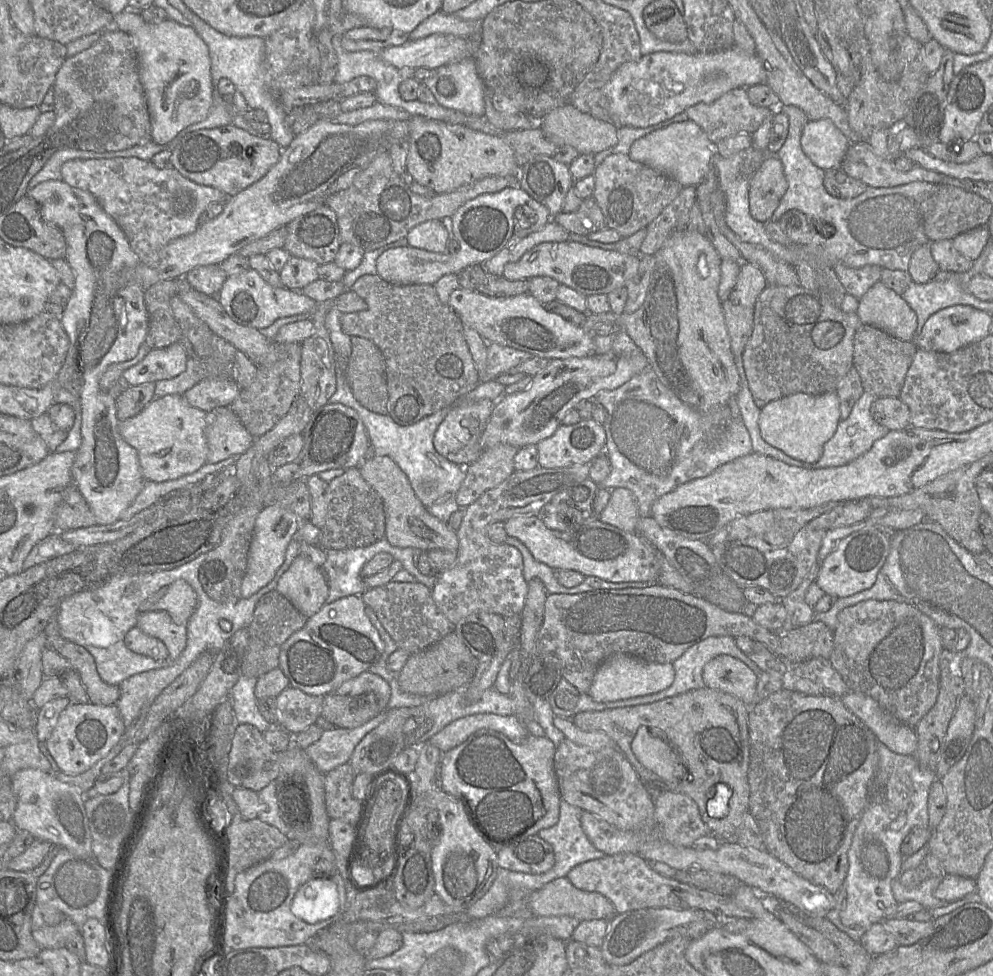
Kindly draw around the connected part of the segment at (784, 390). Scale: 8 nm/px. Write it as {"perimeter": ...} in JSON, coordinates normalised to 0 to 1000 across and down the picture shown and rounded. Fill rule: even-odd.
{"perimeter":[[[807,292],[772,293],[761,307],[758,340],[747,363],[748,376],[760,414],[767,419],[776,411],[798,404],[842,402],[845,391],[860,376],[860,343],[867,333],[863,320],[850,320],[825,299]]]}

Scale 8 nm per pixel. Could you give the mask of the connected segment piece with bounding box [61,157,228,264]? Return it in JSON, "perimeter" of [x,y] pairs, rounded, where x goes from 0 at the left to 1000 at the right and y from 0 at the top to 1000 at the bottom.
{"perimeter":[[[137,161],[113,163],[70,164],[63,168],[62,184],[68,190],[91,198],[103,214],[116,225],[126,239],[141,268],[153,270],[161,257],[173,246],[194,239],[202,218],[213,208],[226,208],[230,201],[223,195],[198,189],[177,173],[160,173],[152,165]]]}

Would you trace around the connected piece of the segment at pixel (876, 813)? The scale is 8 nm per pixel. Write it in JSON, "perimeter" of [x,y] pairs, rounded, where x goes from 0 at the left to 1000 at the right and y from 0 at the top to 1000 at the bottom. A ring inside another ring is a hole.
{"perimeter":[[[885,758],[883,768],[884,785],[875,802],[874,823],[854,872],[854,893],[841,915],[840,929],[832,939],[862,964],[880,946],[894,941],[904,925],[922,923],[935,932],[956,926],[941,917],[949,899],[938,898],[920,910],[911,909],[905,902],[910,880],[906,871],[909,860],[921,846],[935,846],[936,808],[944,797],[943,790],[926,787],[920,774],[901,772]],[[908,813],[912,816],[905,817]]]}

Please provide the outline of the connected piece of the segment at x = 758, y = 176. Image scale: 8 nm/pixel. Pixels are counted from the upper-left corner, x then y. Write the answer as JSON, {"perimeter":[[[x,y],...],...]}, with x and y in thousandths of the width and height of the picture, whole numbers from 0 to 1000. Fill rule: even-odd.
{"perimeter":[[[781,160],[770,163],[755,184],[757,222],[768,228],[775,226],[793,194],[794,185],[787,164]]]}

